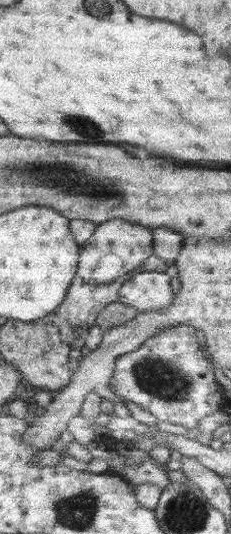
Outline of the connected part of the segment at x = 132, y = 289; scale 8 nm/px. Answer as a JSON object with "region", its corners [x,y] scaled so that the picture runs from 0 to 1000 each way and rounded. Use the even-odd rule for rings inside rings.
{"region":[[[615,507],[584,511],[515,537],[511,566],[584,577],[597,586],[740,573],[758,551],[714,509]]]}

